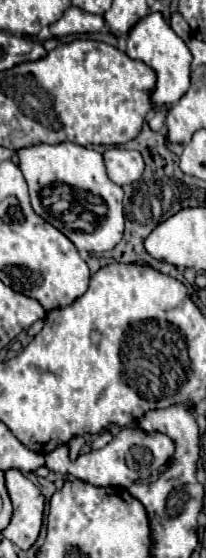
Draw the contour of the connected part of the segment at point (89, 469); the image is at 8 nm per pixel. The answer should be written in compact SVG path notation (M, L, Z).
M122 429L104 449L80 455L76 461L68 459L68 445L54 449L46 455L46 467L64 475L74 475L94 487L130 487L138 479L148 479L154 471L160 471L174 455L174 441L164 433L146 433L142 429Z

